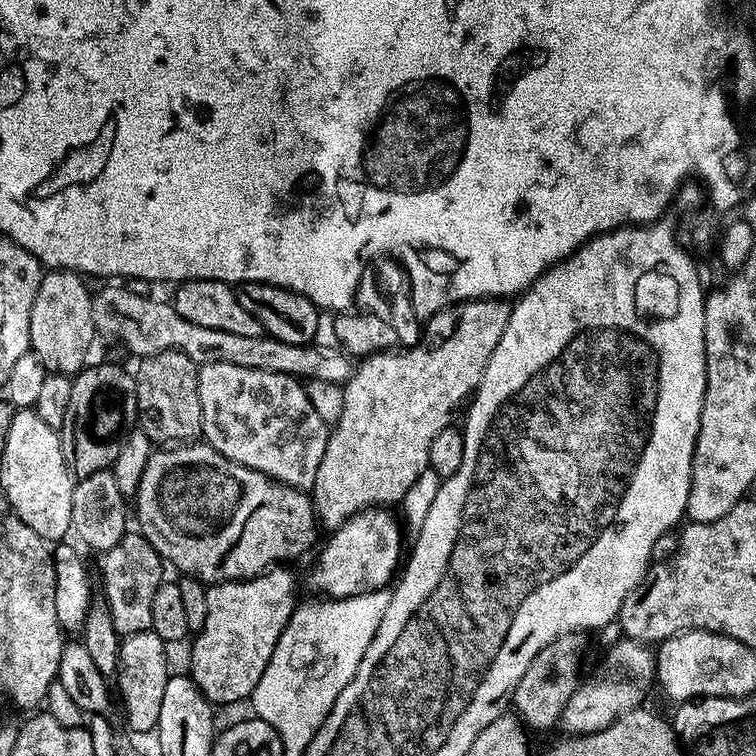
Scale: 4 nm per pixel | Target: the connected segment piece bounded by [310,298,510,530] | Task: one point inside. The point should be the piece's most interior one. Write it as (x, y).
(395, 403)

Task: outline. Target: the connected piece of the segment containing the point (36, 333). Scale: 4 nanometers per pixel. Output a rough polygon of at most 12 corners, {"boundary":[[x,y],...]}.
{"boundary":[[71,270],[40,277],[31,351],[75,374],[98,340],[93,293]]}

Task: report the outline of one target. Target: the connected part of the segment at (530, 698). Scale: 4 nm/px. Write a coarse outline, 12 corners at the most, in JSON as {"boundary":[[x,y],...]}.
{"boundary":[[587,635],[534,656],[510,704],[533,733],[557,727],[582,680]]}

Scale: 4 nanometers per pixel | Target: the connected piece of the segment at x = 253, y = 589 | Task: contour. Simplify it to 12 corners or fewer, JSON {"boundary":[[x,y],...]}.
{"boundary":[[273,566],[205,591],[190,675],[247,701],[298,606]]}

